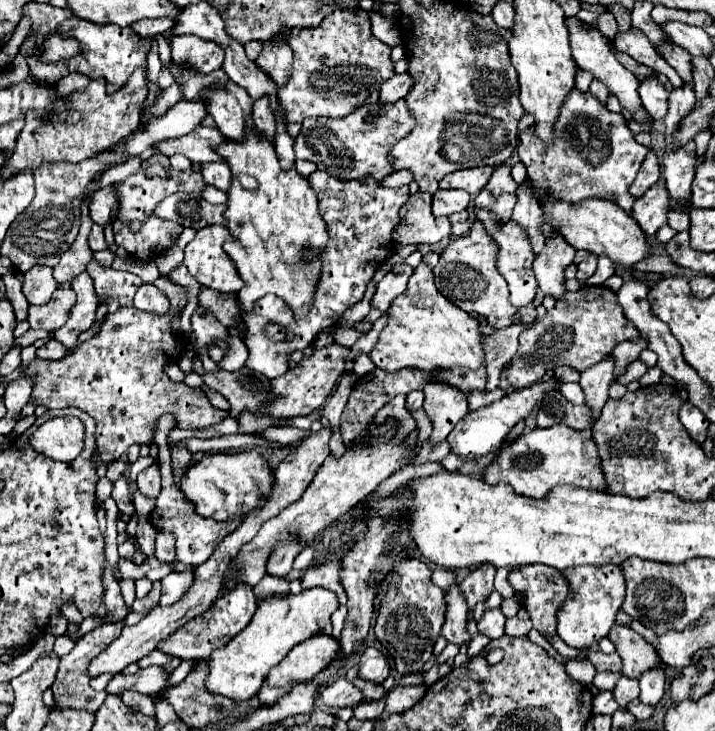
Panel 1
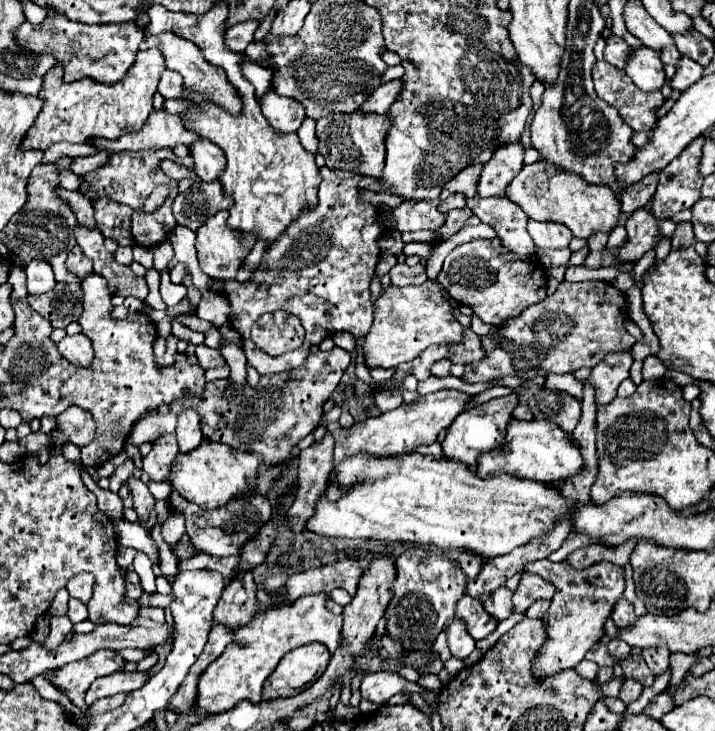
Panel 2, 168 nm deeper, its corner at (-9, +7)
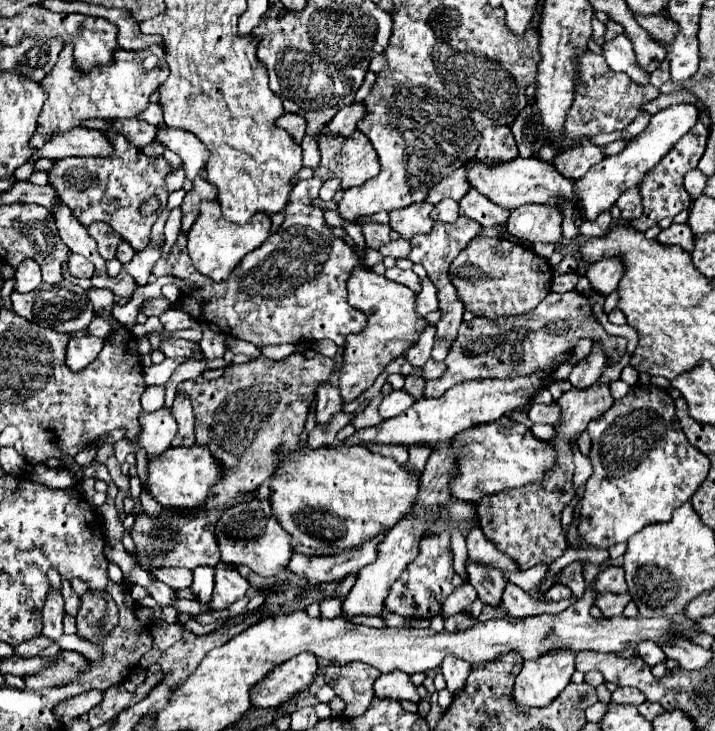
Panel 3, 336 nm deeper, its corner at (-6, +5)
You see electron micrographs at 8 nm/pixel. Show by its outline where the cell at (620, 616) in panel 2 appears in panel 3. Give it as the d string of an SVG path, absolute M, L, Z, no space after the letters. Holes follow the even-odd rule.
M599 594L595 600L595 606L599 606L605 618L611 618L611 616L623 614L629 600L631 600L629 594Z

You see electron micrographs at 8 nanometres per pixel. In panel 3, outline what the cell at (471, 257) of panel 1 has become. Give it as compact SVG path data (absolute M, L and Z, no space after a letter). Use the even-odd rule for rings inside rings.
M477 238L451 262L449 276L465 310L475 316L499 320L503 316L531 312L549 294L553 272L547 258L529 248L499 238Z

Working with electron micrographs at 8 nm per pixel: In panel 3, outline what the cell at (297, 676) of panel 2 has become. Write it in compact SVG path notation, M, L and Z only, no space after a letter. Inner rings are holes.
M299 654L269 672L263 684L251 688L251 704L257 708L277 708L297 692L307 690L315 676L319 664L311 654Z

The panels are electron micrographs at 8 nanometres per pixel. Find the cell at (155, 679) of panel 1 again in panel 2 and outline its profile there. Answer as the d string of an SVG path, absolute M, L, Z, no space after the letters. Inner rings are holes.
M118 670L106 678L98 678L98 682L92 682L90 690L86 692L86 704L90 706L98 698L138 690L144 682L146 682L146 672L122 672L122 670Z

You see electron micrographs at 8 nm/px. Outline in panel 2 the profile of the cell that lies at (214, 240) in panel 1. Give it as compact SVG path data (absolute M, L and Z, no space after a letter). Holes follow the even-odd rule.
M222 210L222 212L214 214L210 220L206 220L196 230L196 252L198 252L200 268L210 278L218 278L218 280L232 280L232 278L236 278L238 268L242 266L242 262L250 254L252 246L256 244L254 234L250 234L250 232L242 234L238 230L232 230L226 220L228 220L228 214L226 214L226 210Z

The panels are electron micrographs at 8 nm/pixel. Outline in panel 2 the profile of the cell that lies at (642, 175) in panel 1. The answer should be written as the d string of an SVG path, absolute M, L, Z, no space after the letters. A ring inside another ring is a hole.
M648 174L642 182L630 186L624 190L624 194L620 196L620 204L622 204L622 212L632 214L638 208L644 208L650 204L654 190L658 184L658 174Z

